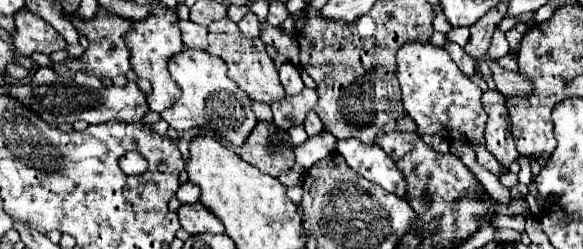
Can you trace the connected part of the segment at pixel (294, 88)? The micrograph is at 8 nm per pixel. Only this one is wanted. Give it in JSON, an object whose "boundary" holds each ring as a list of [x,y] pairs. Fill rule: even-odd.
{"boundary":[[[284,62],[278,68],[278,74],[280,74],[280,82],[282,82],[282,86],[284,86],[284,90],[286,90],[288,96],[300,94],[304,90],[304,82],[300,78],[300,70],[292,62]]]}

